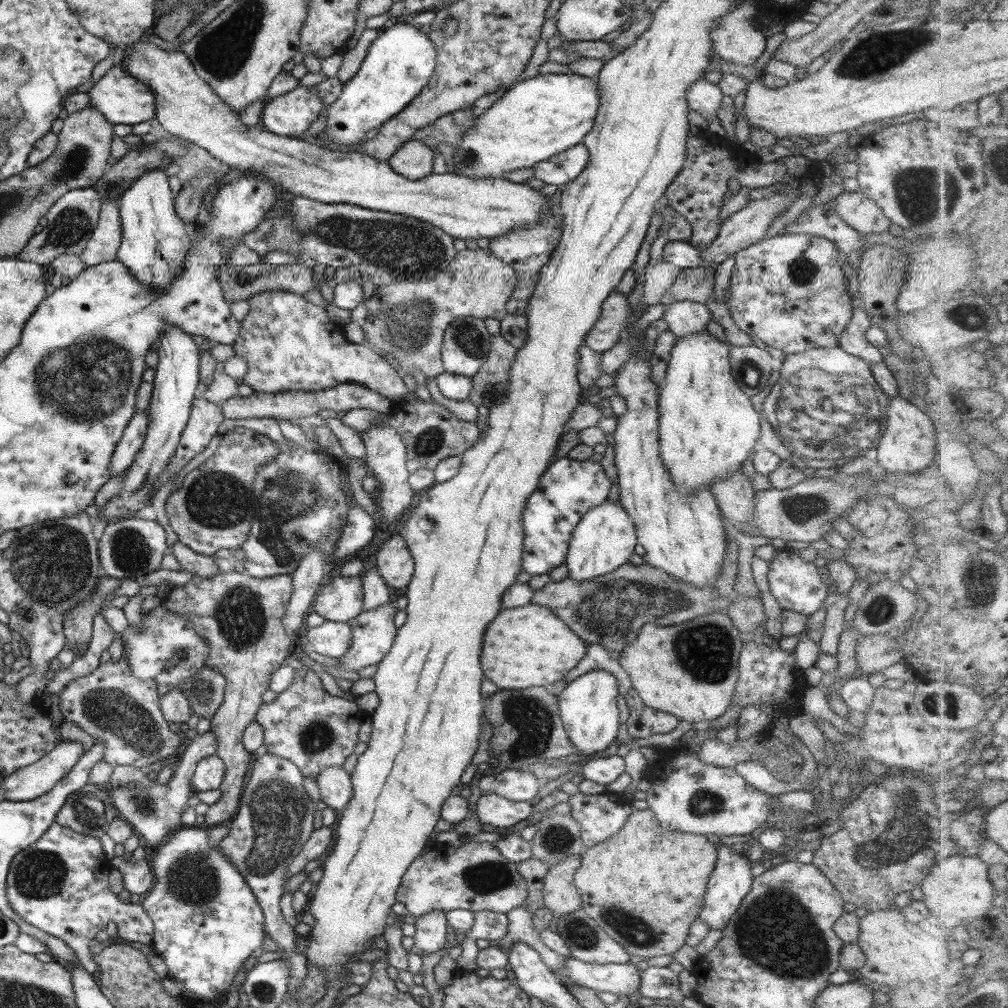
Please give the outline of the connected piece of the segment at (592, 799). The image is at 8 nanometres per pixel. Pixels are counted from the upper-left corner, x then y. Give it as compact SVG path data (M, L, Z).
M576 793L570 795L570 816L580 825L580 836L586 848L592 848L612 838L626 825L632 815L632 806L614 802L608 794Z

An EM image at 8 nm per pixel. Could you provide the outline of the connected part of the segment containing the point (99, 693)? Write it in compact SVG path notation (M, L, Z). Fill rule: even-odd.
M122 655L116 661L101 664L96 671L76 678L59 694L59 706L63 722L72 722L85 730L93 739L104 744L104 759L115 766L135 766L147 770L147 766L174 756L182 744L182 734L174 733L160 710L158 683L138 680L129 670Z

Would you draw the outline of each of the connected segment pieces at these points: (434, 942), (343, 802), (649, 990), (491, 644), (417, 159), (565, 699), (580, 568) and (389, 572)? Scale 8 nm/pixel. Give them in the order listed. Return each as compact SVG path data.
M432 911L417 917L415 928L412 954L424 956L444 948L446 933L449 931L445 912Z
M329 766L325 768L316 780L321 794L321 800L329 808L336 811L344 811L348 807L349 800L353 795L351 774L347 773L342 766Z
M648 967L642 971L639 984L640 996L662 1000L680 995L680 981L676 972L667 967Z
M534 603L504 609L488 626L482 650L484 676L501 690L551 688L578 666L587 647L584 641L549 608Z
M411 138L390 158L392 170L408 180L420 180L432 174L434 152L428 145Z
M593 669L576 680L558 695L563 727L578 754L591 755L609 748L618 736L620 724L618 710L618 678L603 669Z
M606 500L583 514L572 531L568 554L565 560L571 579L590 580L592 577L608 574L628 563L637 544L635 524L620 500Z
M394 535L384 541L376 555L376 566L382 578L392 588L404 588L412 580L415 564L403 536Z

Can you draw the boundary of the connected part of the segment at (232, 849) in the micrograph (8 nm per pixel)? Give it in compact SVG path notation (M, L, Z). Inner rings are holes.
M267 752L254 758L252 773L244 786L236 818L229 826L230 832L219 843L222 852L236 865L244 880L256 895L265 916L265 932L280 946L281 960L291 966L286 1001L295 1003L291 994L307 975L309 961L298 954L294 929L286 923L280 911L280 898L285 892L288 865L300 854L314 829L314 813L318 810L306 789L303 774L289 760L280 759Z

